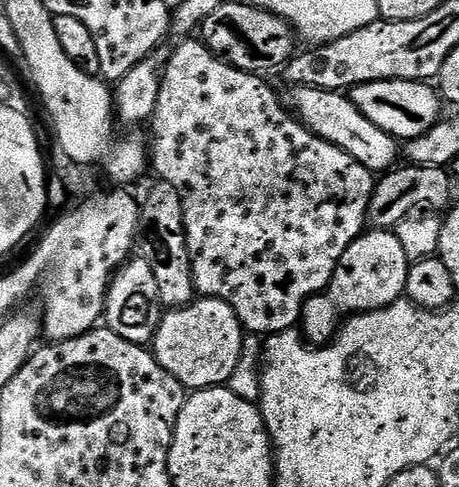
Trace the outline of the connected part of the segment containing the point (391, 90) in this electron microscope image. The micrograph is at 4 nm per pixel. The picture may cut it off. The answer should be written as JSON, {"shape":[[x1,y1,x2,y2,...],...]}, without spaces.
{"shape":[[379,80,368,82,362,86,354,86,351,97,355,108,375,124,375,128,383,128,392,138,408,140,423,136,434,124,440,122,443,117,443,99,436,89,428,81,422,80]]}

